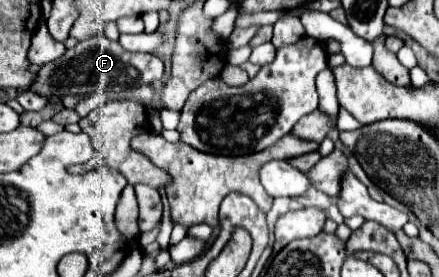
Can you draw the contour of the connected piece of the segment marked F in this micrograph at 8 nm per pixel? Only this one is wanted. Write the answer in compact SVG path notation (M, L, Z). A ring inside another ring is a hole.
M94 35L86 41L80 41L76 47L68 49L64 57L56 59L54 63L42 65L36 83L32 85L34 91L52 99L64 95L82 95L100 87L104 91L124 91L130 85L144 85L160 81L164 75L164 63L150 53L130 53L120 47L120 43L108 41L106 35Z

